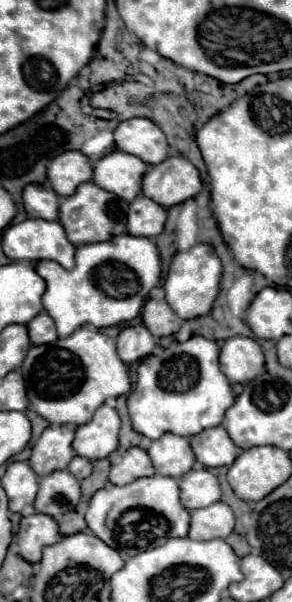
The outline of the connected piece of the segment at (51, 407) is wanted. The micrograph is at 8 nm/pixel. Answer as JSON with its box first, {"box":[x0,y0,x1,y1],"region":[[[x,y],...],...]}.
{"box":[20,327,130,425],"region":[[[80,327],[70,337],[58,339],[52,345],[30,347],[20,373],[24,375],[34,411],[56,425],[84,425],[106,399],[130,391],[128,367],[120,361],[114,341],[90,327]]]}

